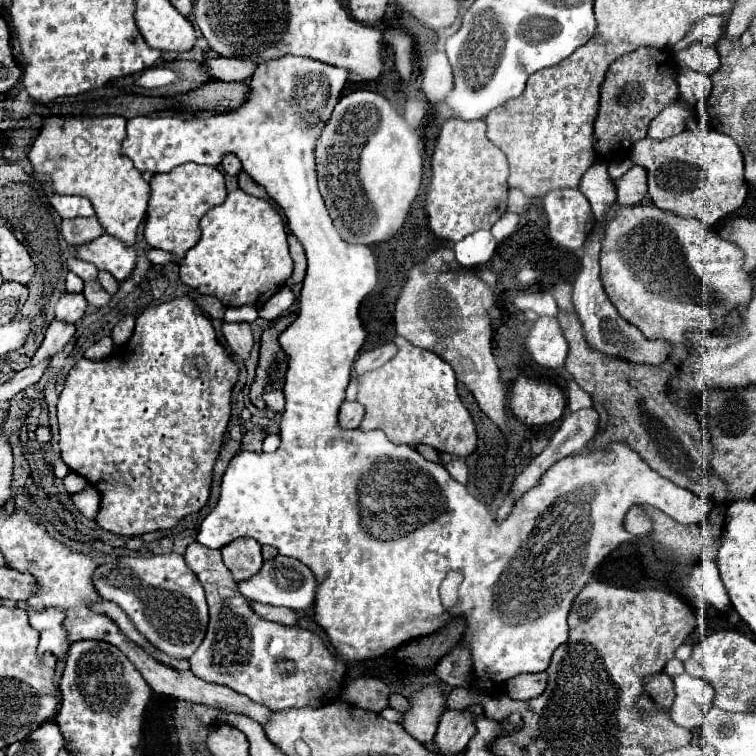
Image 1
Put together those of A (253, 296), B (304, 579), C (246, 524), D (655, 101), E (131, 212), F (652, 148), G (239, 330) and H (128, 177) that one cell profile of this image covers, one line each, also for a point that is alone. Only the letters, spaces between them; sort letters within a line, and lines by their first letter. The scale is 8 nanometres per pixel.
A
B
C
D
E H
F
G

